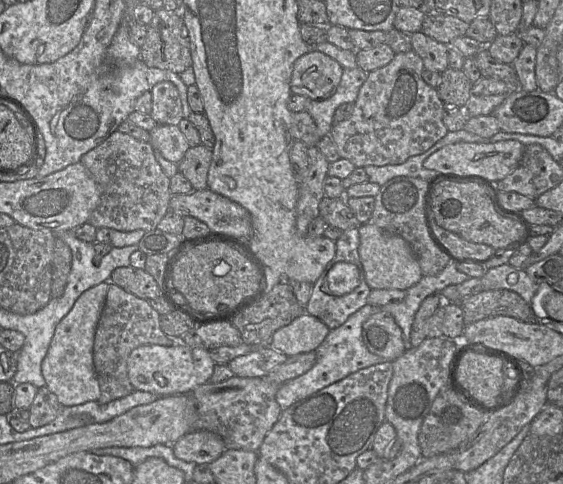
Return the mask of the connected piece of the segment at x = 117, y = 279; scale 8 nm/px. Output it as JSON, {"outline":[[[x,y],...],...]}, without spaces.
{"outline":[[[132,266],[118,267],[111,273],[109,282],[145,300],[154,299],[161,295],[156,280],[144,269]]]}

